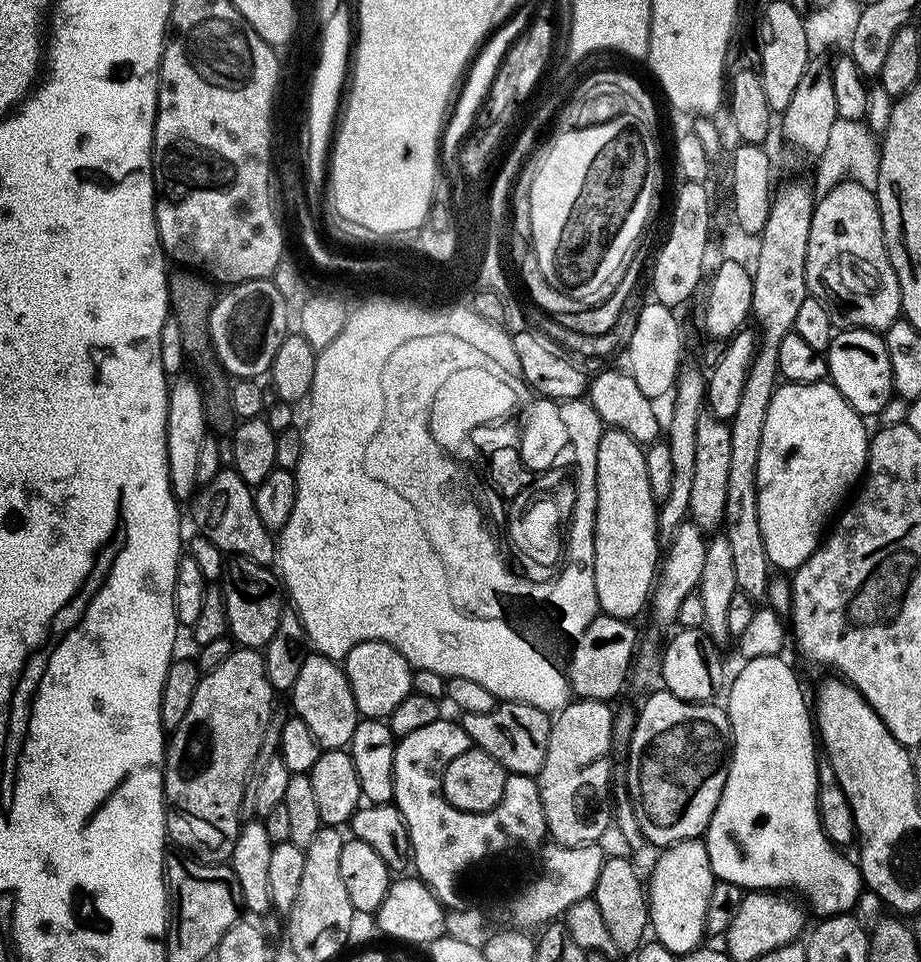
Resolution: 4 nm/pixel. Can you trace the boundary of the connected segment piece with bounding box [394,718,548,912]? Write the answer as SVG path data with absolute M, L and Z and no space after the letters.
M441 718L403 737L396 750L394 802L410 832L414 872L449 911L464 912L482 906L482 903L500 897L512 886L524 881L533 871L534 874L548 840L545 808L542 806L539 781L535 777L509 775L501 804L488 813L458 810L447 801L441 778L449 765L473 746L461 723Z

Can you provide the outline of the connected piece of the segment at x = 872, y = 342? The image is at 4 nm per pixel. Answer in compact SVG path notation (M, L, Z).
M844 330L837 335L826 353L831 383L846 398L859 416L880 416L894 400L890 354L884 336L863 330Z

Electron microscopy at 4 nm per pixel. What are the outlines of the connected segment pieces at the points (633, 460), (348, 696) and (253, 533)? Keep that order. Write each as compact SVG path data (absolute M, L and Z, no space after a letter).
M608 430L601 435L600 445L598 446L598 466L596 467L596 537L594 538L594 554L596 555L596 573L594 582L598 590L598 602L600 611L603 615L613 616L619 620L635 621L635 616L645 615L649 607L654 591L654 585L658 579L658 569L662 564L662 545L660 542L660 514L658 511L658 502L650 490L650 474L646 470L646 452L645 449L630 434Z
M315 652L309 653L303 664L301 677L290 693L290 699L294 704L293 713L314 731L321 749L343 751L350 746L362 717L351 690L351 682L345 669L337 661Z
M221 470L216 478L199 489L191 507L197 526L218 551L229 552L227 555L232 558L245 556L247 560L272 566L277 563L278 544L273 533L262 522L255 500L253 485L247 484L235 470Z

